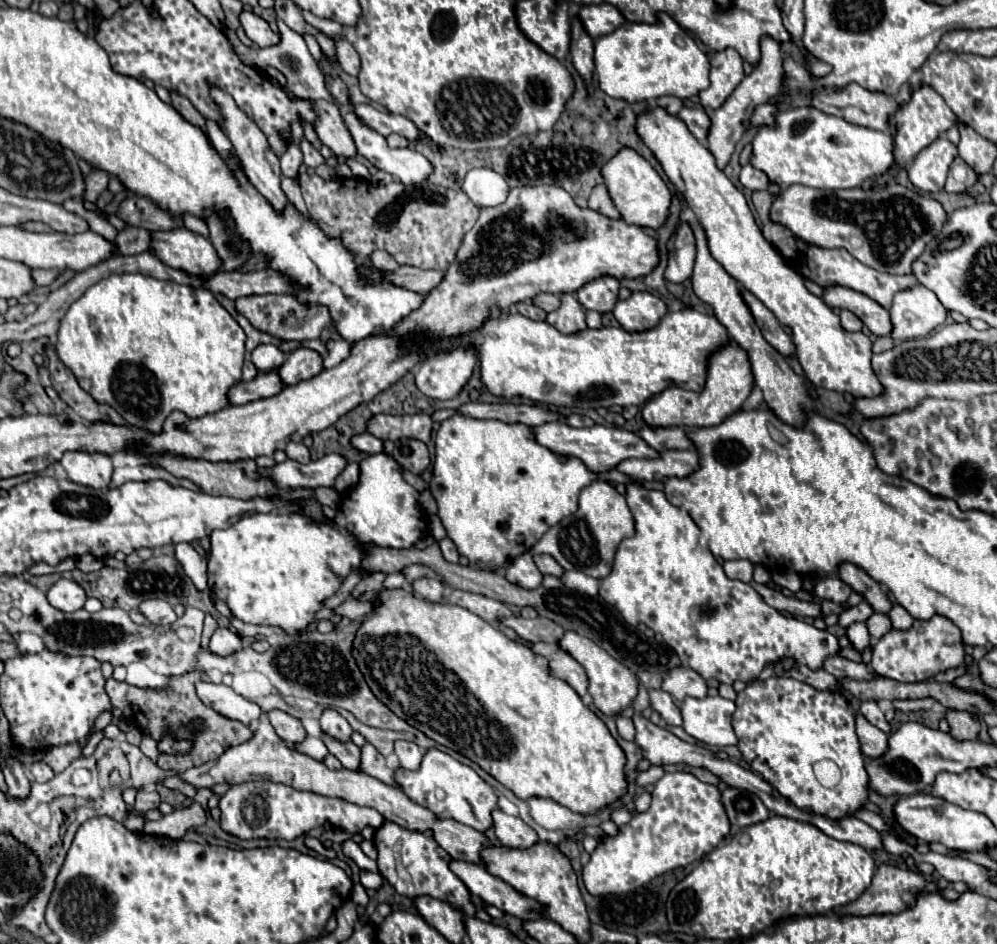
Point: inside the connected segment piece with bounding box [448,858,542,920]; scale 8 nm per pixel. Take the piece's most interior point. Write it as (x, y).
(493, 890)

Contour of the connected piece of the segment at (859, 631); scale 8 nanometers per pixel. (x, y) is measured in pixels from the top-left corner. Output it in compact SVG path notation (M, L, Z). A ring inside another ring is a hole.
M854 622L854 624L850 624L850 626L846 628L846 636L848 636L852 648L858 650L860 654L870 646L870 640L872 640L864 622Z

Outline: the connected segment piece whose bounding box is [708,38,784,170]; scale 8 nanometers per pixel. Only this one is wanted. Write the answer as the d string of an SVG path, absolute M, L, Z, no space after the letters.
M762 38L762 58L760 58L760 64L752 70L750 76L746 76L742 80L742 84L732 92L732 96L718 108L710 114L710 120L712 120L712 126L710 126L710 132L708 132L708 150L710 154L716 158L716 166L718 170L724 170L724 166L728 164L732 152L734 152L734 146L736 142L742 138L742 134L746 132L748 124L750 124L750 118L752 118L752 112L756 106L760 104L766 104L770 96L774 96L782 84L782 74L784 74L784 68L782 68L782 52L780 52L780 46L772 40L772 38Z

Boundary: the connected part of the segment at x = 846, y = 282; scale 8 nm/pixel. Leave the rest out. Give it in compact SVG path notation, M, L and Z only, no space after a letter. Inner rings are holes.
M766 190L766 192L754 192L752 196L752 202L760 214L760 220L764 222L764 228L762 228L762 234L764 238L776 246L776 250L782 254L782 258L786 260L786 264L790 268L794 268L796 272L800 272L804 278L820 284L822 288L828 288L828 286L846 286L846 288L852 288L860 294L866 294L868 298L876 300L880 306L884 306L886 310L892 306L892 296L898 292L898 290L904 290L904 288L910 288L914 284L918 284L918 280L912 276L912 274L904 274L904 276L898 276L898 274L888 274L888 272L878 272L866 264L862 264L860 260L856 260L852 254L848 254L846 250L826 250L826 248L816 248L816 246L810 246L798 238L794 238L790 234L790 230L786 230L784 226L774 226L770 220L768 220L768 210L770 210L770 202L774 200L774 196Z

